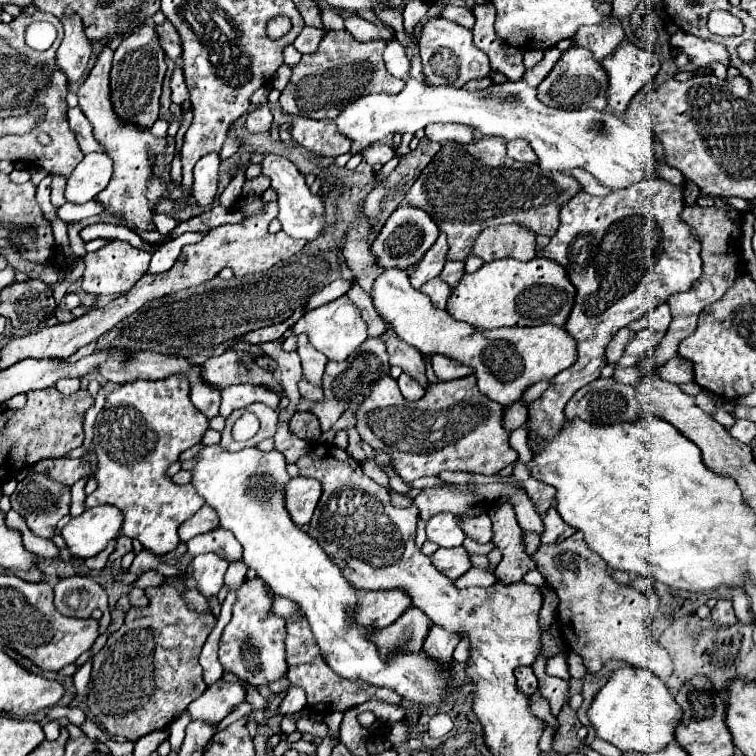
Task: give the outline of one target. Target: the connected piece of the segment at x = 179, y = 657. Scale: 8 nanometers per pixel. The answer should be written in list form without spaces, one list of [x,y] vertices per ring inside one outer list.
[[[169,580],[169,584],[163,584],[161,588],[147,588],[145,594],[149,598],[149,606],[131,608],[121,630],[111,634],[105,648],[95,656],[85,700],[85,706],[95,714],[93,718],[97,720],[97,724],[103,724],[111,736],[125,736],[131,742],[157,728],[169,726],[187,710],[187,706],[195,698],[205,692],[207,684],[203,682],[199,654],[217,622],[213,614],[195,614],[185,606],[179,580]]]

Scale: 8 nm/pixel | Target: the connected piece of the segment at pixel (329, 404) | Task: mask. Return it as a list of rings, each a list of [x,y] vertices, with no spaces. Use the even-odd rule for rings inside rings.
[[[367,338],[367,342],[361,344],[345,362],[327,362],[325,374],[323,374],[323,390],[325,390],[325,402],[323,404],[313,404],[313,406],[303,406],[303,410],[311,410],[313,414],[319,416],[321,428],[329,430],[341,416],[343,410],[355,408],[365,394],[369,394],[371,384],[381,376],[389,372],[389,356],[385,350],[385,342],[379,338]]]

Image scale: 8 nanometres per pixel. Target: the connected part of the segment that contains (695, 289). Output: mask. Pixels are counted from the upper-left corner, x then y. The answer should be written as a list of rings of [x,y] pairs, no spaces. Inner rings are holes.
[[[687,206],[681,212],[683,222],[687,222],[693,232],[697,234],[699,242],[701,242],[701,260],[703,260],[703,274],[699,280],[693,282],[693,286],[687,292],[679,292],[669,296],[667,304],[671,308],[671,316],[673,322],[669,326],[667,336],[663,338],[663,342],[659,344],[659,348],[647,358],[651,366],[659,366],[665,360],[677,356],[677,346],[679,342],[693,334],[695,326],[697,326],[697,318],[701,314],[701,310],[705,306],[709,306],[711,302],[717,302],[717,298],[721,298],[735,282],[737,278],[737,246],[741,246],[741,214],[739,210],[735,210],[733,206],[723,206],[723,208],[701,208],[701,206]]]

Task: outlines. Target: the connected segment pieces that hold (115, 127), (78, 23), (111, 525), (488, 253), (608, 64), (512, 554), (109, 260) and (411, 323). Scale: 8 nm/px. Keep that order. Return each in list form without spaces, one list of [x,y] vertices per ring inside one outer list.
[[[105,46],[99,52],[97,62],[95,62],[93,70],[89,72],[87,80],[83,82],[83,86],[77,92],[79,108],[83,110],[83,114],[93,124],[95,138],[99,142],[103,142],[103,146],[107,148],[107,154],[113,160],[111,182],[107,184],[107,188],[101,194],[97,194],[97,200],[101,204],[111,206],[111,210],[107,210],[107,214],[115,216],[117,212],[123,212],[125,220],[133,220],[139,226],[139,230],[153,230],[153,226],[147,224],[147,218],[151,218],[153,204],[162,199],[169,185],[160,177],[154,176],[151,178],[151,158],[147,156],[147,152],[153,150],[155,154],[159,154],[165,148],[167,140],[165,138],[155,138],[155,136],[151,136],[149,130],[141,130],[141,128],[133,126],[133,124],[121,124],[117,120],[117,116],[113,114],[111,102],[109,102],[111,60],[113,60],[113,50],[109,46]]]
[[[71,8],[65,10],[61,22],[65,28],[65,36],[57,50],[57,64],[61,66],[61,70],[65,70],[69,82],[77,82],[87,68],[91,56],[91,44],[83,31],[81,18]]]
[[[95,506],[87,508],[81,516],[71,518],[61,536],[67,550],[77,558],[97,556],[113,538],[117,538],[123,526],[123,514],[115,506]]]
[[[507,224],[507,226],[493,226],[483,230],[475,242],[473,254],[481,256],[485,262],[501,260],[501,258],[515,258],[529,261],[535,258],[535,242],[537,234],[529,228]]]
[[[623,42],[605,62],[601,62],[609,76],[607,104],[613,112],[623,114],[633,96],[645,88],[659,72],[661,62],[655,52]]]
[[[509,502],[493,506],[489,510],[489,518],[493,522],[493,544],[501,548],[503,554],[501,564],[495,568],[495,576],[501,584],[513,584],[529,570],[536,569],[535,562],[523,550],[525,546],[521,542],[521,528]]]
[[[113,240],[109,246],[97,250],[97,252],[89,252],[83,262],[85,262],[85,274],[83,274],[83,292],[89,294],[127,294],[149,270],[149,260],[151,260],[151,252],[133,248],[127,242],[121,240]]]
[[[385,270],[381,272],[373,286],[371,286],[371,300],[375,306],[375,312],[393,326],[393,330],[397,332],[397,336],[401,340],[405,340],[409,346],[417,348],[421,354],[445,354],[449,358],[455,358],[459,362],[465,362],[467,366],[473,366],[475,376],[477,376],[477,384],[479,390],[493,398],[495,402],[501,404],[515,404],[521,400],[523,392],[533,386],[539,380],[551,380],[555,378],[559,372],[571,368],[577,360],[577,342],[575,338],[561,326],[553,326],[553,324],[541,324],[537,328],[497,328],[497,330],[475,330],[473,326],[459,322],[455,318],[451,318],[445,310],[439,310],[431,304],[431,300],[415,290],[409,284],[409,276],[407,272],[401,270]]]

